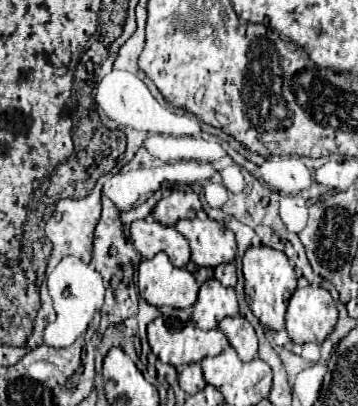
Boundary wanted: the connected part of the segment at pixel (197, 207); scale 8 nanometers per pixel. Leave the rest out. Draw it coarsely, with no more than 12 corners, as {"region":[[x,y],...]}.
{"region":[[171,189],[153,209],[153,219],[173,227],[201,211],[197,193]]}

